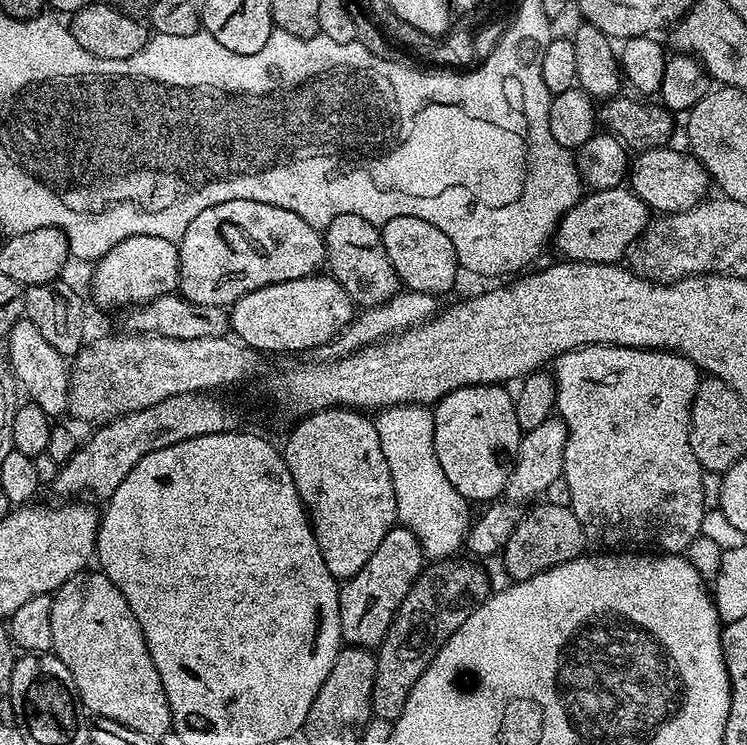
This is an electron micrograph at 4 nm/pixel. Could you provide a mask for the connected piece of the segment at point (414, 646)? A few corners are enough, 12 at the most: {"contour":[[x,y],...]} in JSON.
{"contour":[[472,558],[425,567],[378,645],[372,714],[394,722],[438,641],[489,595]]}

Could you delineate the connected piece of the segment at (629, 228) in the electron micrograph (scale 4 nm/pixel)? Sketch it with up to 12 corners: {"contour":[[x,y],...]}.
{"contour":[[631,187],[581,195],[554,248],[568,262],[614,264],[647,232]]}

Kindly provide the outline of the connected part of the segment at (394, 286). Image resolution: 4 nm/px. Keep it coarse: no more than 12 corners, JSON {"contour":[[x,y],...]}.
{"contour":[[338,214],[326,268],[361,309],[402,291],[380,228]]}

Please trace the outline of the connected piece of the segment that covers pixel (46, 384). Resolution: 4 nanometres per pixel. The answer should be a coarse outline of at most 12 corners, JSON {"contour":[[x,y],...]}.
{"contour":[[21,318],[6,338],[15,383],[49,418],[68,410],[69,365]]}

